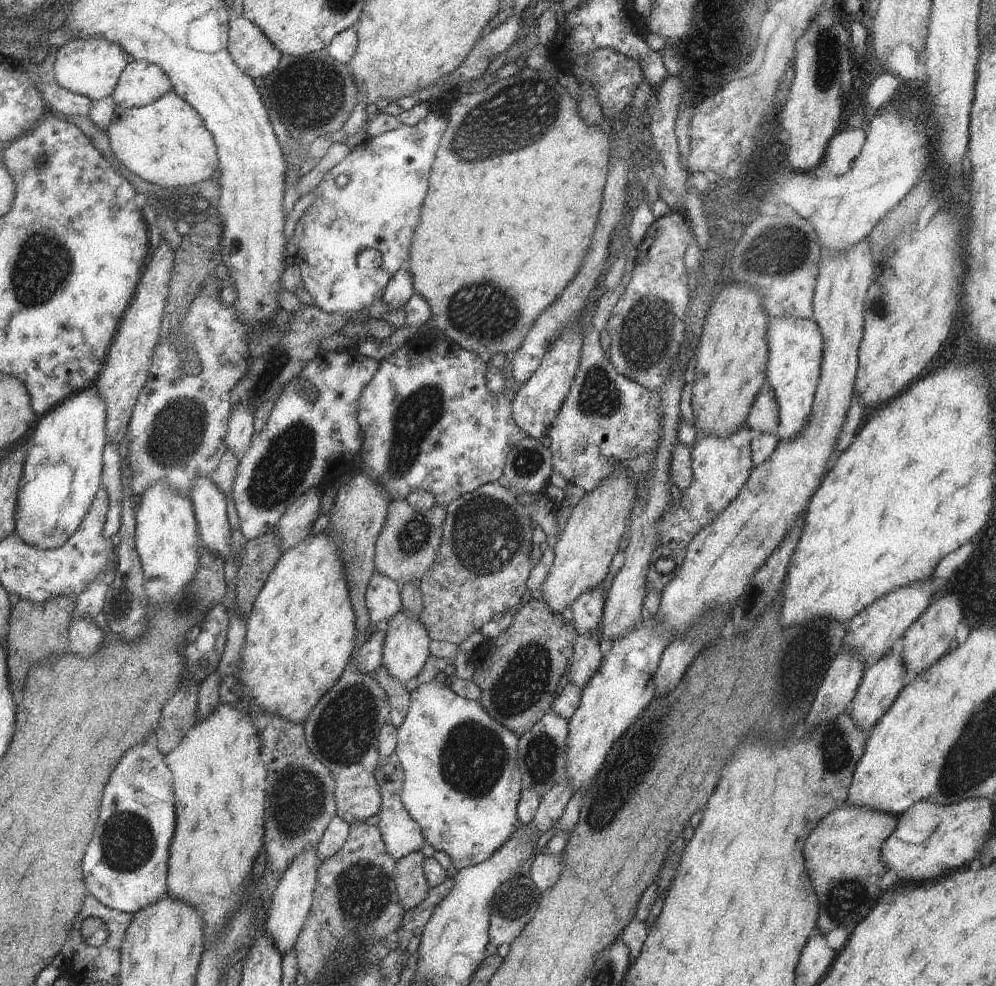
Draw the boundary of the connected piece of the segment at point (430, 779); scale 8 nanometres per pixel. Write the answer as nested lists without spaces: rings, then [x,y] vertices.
[[[435,678],[429,682],[422,683],[416,689],[410,692],[409,709],[405,720],[397,730],[397,747],[395,756],[400,761],[403,768],[401,790],[398,792],[400,800],[409,815],[420,825],[421,833],[428,844],[435,850],[446,852],[451,858],[451,864],[456,870],[473,867],[488,860],[501,846],[505,845],[513,838],[514,834],[521,828],[522,824],[517,817],[517,806],[520,800],[520,774],[522,768],[517,760],[517,750],[519,736],[496,722],[483,708],[480,701],[465,699],[458,696],[451,688],[448,682],[441,684]]]

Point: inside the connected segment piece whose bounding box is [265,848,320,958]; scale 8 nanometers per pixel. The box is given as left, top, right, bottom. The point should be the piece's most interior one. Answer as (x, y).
(292, 898)

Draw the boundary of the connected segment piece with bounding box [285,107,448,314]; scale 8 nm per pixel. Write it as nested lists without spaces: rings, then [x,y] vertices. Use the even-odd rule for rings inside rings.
[[[432,107],[425,117],[425,120],[413,126],[402,124],[402,127],[393,131],[382,133],[377,137],[370,137],[360,146],[356,146],[352,152],[346,154],[346,158],[342,159],[337,165],[334,164],[326,167],[323,180],[315,191],[318,192],[316,202],[304,211],[299,219],[298,226],[294,228],[294,234],[287,240],[287,245],[285,246],[287,255],[300,260],[298,264],[300,266],[303,286],[308,290],[310,296],[314,298],[315,305],[318,306],[318,308],[322,308],[324,312],[338,312],[340,314],[346,312],[360,312],[360,310],[367,311],[374,304],[382,300],[386,285],[390,282],[394,273],[406,266],[410,258],[409,248],[412,244],[415,228],[420,222],[422,203],[426,198],[426,192],[428,192],[430,169],[432,168],[436,151],[440,146],[440,139],[447,129],[447,123],[448,122],[442,118],[442,114],[438,114]],[[339,174],[346,174],[349,176],[349,182],[345,188],[338,188],[335,183],[335,178]]]

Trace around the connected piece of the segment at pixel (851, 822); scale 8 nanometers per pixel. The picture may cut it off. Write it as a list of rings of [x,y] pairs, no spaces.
[[[846,802],[828,813],[808,835],[803,857],[819,902],[815,931],[825,936],[832,929],[842,927],[850,934],[877,905],[889,877],[880,849],[896,828],[897,819],[894,815]]]

